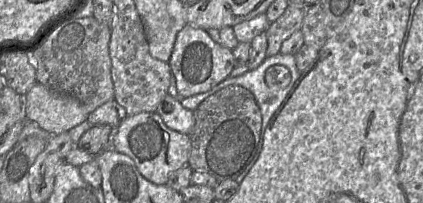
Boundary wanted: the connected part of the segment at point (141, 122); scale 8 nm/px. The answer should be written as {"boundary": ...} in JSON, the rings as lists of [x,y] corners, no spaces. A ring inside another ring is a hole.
{"boundary":[[[157,112],[127,116],[114,129],[112,148],[129,156],[139,173],[156,185],[165,185],[169,174],[188,164],[191,150],[189,135],[168,128]]]}

